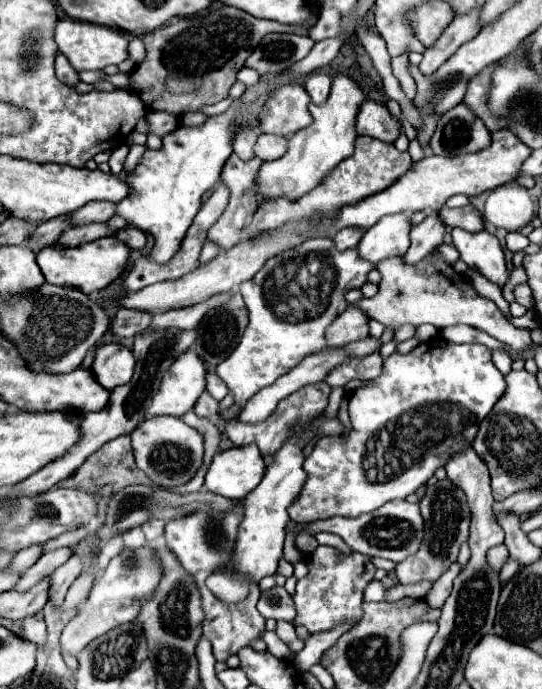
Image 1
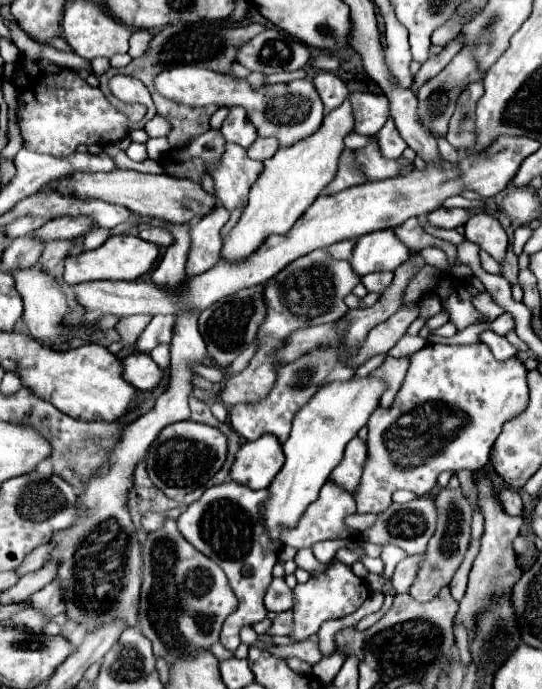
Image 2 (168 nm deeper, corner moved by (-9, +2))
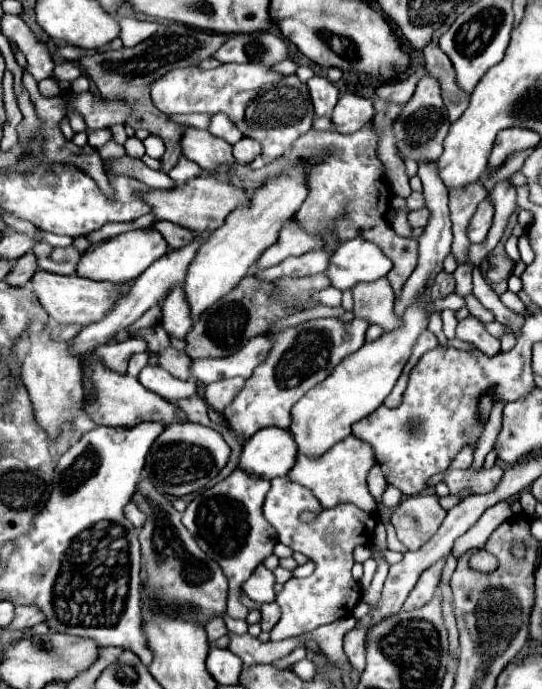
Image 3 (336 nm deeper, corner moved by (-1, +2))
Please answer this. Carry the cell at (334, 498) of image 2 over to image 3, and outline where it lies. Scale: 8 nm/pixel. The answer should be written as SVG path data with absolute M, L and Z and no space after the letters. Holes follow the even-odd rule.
M288 476L272 480L272 488L264 502L264 516L276 528L278 540L282 544L290 546L294 552L306 554L316 564L316 570L308 578L288 580L284 584L284 590L276 596L282 616L274 626L274 630L270 632L270 640L276 642L300 636L322 624L330 624L338 618L350 616L362 596L360 584L350 576L354 564L352 552L356 546L372 542L376 516L366 514L364 510L358 510L358 506L350 504L338 504L326 510L310 494L310 490L304 490L302 486L290 482ZM302 512L312 512L314 520L304 522L300 518Z

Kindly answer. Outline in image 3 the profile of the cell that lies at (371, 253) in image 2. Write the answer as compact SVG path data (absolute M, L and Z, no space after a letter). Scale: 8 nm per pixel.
M354 238L344 242L332 254L326 276L334 288L344 292L360 282L374 282L386 276L390 268L390 258L386 258L376 244L364 238Z

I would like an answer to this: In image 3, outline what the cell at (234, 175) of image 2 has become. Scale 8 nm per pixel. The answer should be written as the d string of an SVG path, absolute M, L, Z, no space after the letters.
M184 126L180 146L182 154L196 162L206 174L214 174L222 164L236 164L232 156L232 146L226 140L212 136L208 130Z

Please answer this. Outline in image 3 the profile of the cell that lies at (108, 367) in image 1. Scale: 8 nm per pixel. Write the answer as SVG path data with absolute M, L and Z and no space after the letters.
M146 366L140 376L138 376L140 384L156 394L160 394L166 400L176 400L176 398L192 398L196 396L198 384L192 380L178 380L172 374L166 374L166 370L162 370L160 366Z

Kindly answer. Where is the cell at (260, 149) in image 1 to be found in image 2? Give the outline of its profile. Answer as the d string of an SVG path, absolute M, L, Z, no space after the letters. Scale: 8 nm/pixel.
M258 138L250 148L248 148L248 156L254 158L254 160L268 160L272 158L276 152L280 150L278 146L278 140L276 138Z

